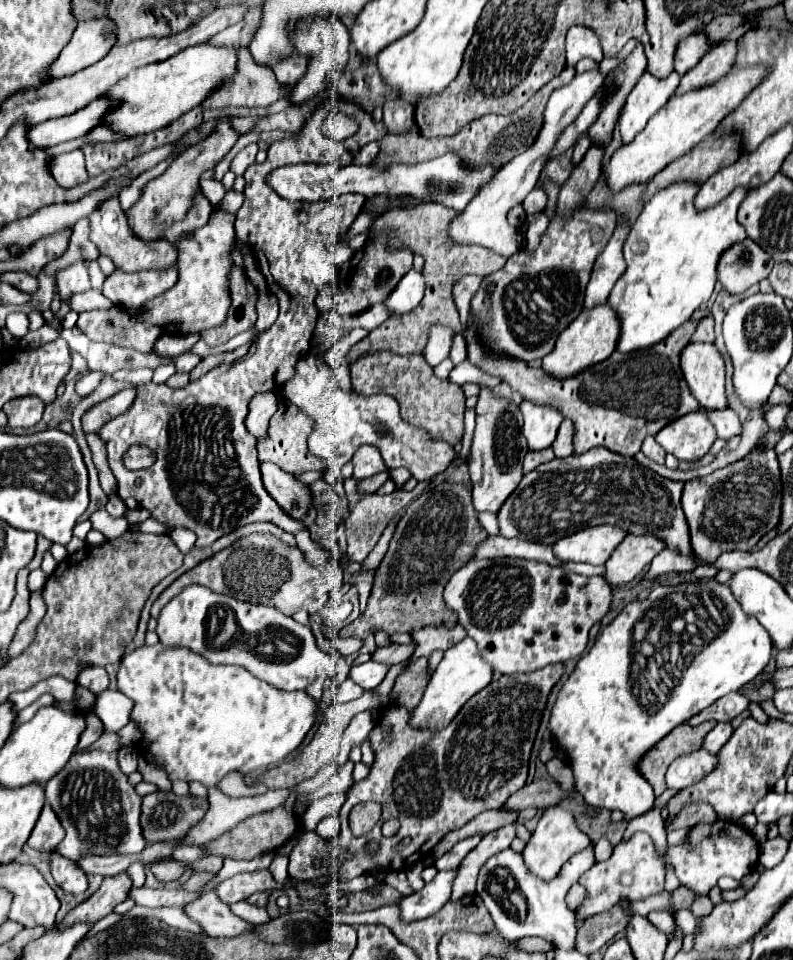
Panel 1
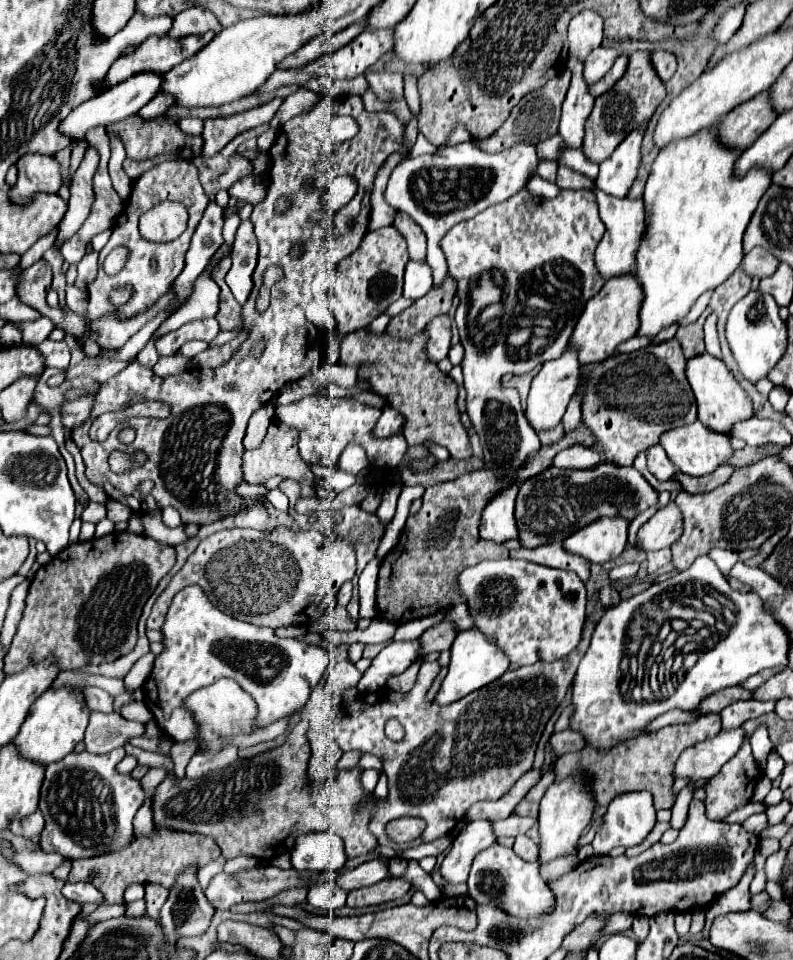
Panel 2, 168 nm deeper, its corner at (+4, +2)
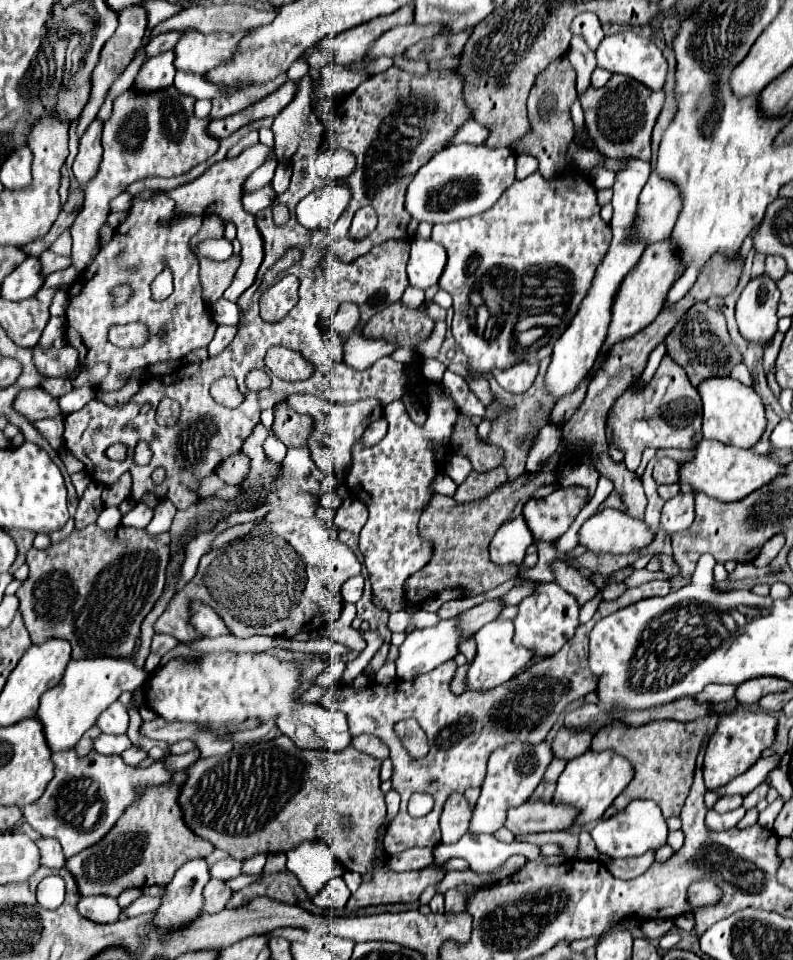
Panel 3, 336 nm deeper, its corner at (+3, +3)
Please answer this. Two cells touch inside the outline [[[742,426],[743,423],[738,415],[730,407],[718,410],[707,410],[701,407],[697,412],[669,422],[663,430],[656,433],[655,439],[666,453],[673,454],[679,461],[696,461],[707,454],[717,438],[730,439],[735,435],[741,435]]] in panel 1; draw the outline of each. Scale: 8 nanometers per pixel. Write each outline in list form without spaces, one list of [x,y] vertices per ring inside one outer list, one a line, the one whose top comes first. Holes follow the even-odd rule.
[[[701,407],[699,412],[706,414],[708,421],[714,425],[717,438],[730,439],[735,435],[741,435],[743,423],[730,407],[718,410],[707,410]]]
[[[697,411],[669,422],[656,433],[655,439],[679,461],[696,461],[707,454],[717,440],[717,432],[706,414]]]

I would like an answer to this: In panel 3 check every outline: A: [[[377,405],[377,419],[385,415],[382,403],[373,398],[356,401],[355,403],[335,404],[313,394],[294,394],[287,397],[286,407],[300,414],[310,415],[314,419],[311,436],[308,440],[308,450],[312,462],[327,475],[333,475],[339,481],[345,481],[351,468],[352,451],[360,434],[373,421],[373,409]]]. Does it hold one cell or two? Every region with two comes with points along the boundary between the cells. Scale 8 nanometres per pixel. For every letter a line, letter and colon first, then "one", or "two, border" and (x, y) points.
A: one

